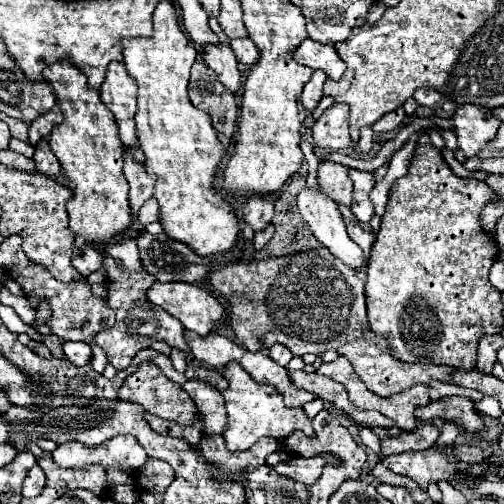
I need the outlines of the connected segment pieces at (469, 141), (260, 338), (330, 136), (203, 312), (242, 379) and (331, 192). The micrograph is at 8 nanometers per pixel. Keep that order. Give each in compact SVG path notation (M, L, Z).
M461 105L457 107L455 115L451 117L453 131L459 141L459 149L467 157L475 157L477 151L495 137L501 121L491 117L485 107L479 105Z
M325 247L295 253L289 257L273 257L273 259L261 259L261 261L241 261L227 265L223 269L217 269L211 275L211 285L227 297L231 305L231 327L237 335L237 339L249 349L259 351L261 347L271 347L275 343L281 343L291 349L293 355L305 355L315 353L321 355L327 349L337 349L339 355L351 361L361 381L377 393L379 397L391 397L399 391L405 391L415 385L427 385L433 379L439 379L443 383L451 383L451 377L455 373L453 367L435 367L435 365L413 365L403 363L395 359L389 351L389 345L383 337L371 333L369 321L367 321L367 309L365 305L365 281L359 277L359 273L351 267L347 267L341 259L335 259Z
M345 103L331 105L313 125L313 139L317 147L327 147L331 151L345 149L349 145L347 117L349 107Z
M161 283L147 291L147 299L163 307L169 315L179 319L185 329L205 337L211 333L215 321L225 313L223 305L207 291L189 283Z
M229 363L221 373L229 381L229 387L223 391L227 411L227 427L223 431L223 437L229 451L247 451L261 437L285 439L287 435L291 435L291 431L297 429L305 435L315 435L311 419L305 415L303 407L285 407L281 393L275 387L257 383L239 363Z
M321 161L317 169L317 179L319 187L327 191L329 197L339 201L341 205L351 205L351 193L353 193L353 183L349 179L349 167L333 163L333 161Z

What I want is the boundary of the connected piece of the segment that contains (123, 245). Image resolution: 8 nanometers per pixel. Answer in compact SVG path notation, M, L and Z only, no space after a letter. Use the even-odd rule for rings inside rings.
M127 239L127 241L119 241L119 243L109 243L105 251L121 267L127 267L131 271L143 271L143 263L139 259L139 247L137 247L135 239Z

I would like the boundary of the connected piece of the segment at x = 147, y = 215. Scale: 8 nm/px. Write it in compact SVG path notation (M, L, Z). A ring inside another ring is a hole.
M151 197L151 199L147 199L147 201L143 203L143 207L139 209L137 219L139 219L139 223L143 223L143 225L149 225L149 223L153 223L153 221L159 221L159 205L157 205L157 199L155 199L155 197Z

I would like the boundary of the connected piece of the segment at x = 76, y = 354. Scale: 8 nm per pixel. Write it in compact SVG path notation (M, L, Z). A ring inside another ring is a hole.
M67 341L63 345L63 353L77 367L82 367L87 364L92 355L91 348L87 344L73 341Z

